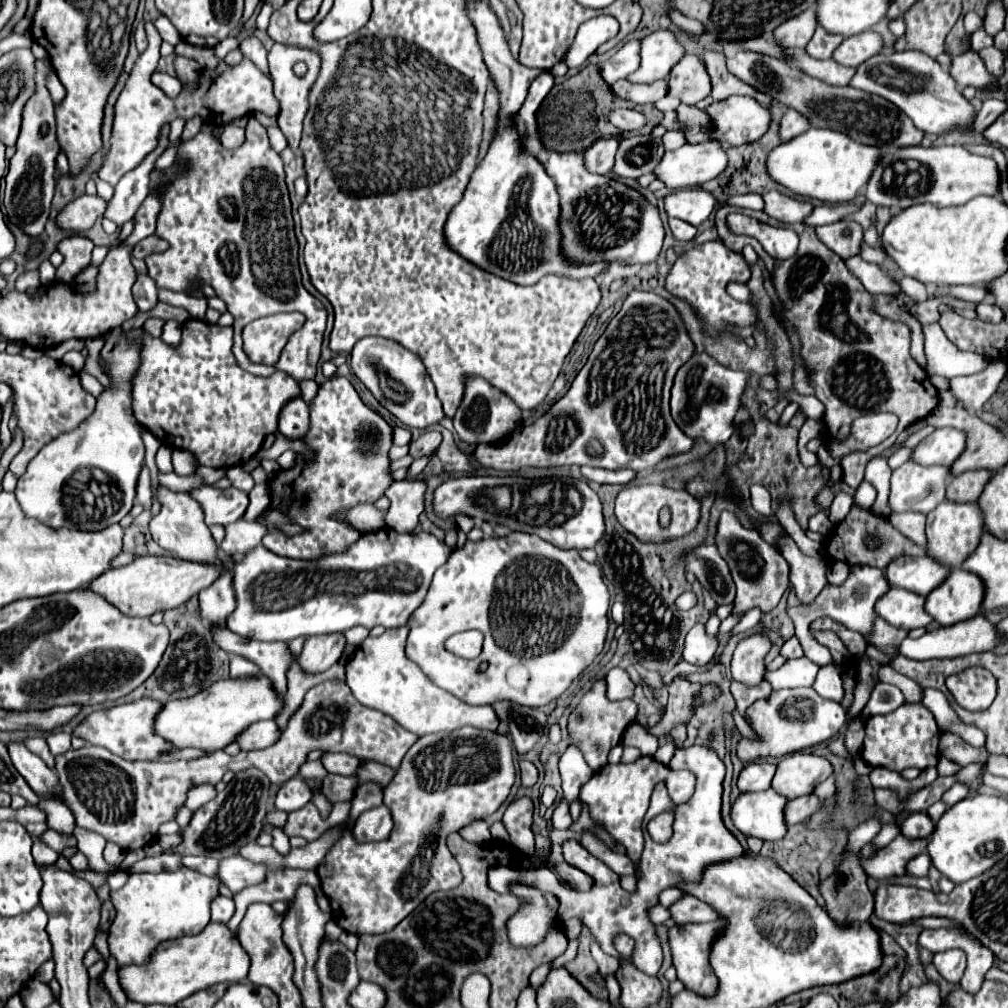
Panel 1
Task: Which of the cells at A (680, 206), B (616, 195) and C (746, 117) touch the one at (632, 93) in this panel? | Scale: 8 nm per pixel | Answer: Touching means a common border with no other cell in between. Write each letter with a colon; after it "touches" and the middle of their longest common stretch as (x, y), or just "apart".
A: apart
B: apart
C: apart

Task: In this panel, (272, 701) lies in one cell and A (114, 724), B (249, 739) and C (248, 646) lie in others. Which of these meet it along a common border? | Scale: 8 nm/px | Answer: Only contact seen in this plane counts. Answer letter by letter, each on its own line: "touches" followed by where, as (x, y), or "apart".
A: touches (158, 733)
B: touches (251, 724)
C: touches (272, 683)

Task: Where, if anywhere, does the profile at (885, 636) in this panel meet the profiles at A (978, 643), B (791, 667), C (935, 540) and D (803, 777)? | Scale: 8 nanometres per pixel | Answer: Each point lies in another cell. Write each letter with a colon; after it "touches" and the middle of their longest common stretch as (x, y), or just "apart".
A: touches (900, 641)
B: apart
C: apart
D: apart

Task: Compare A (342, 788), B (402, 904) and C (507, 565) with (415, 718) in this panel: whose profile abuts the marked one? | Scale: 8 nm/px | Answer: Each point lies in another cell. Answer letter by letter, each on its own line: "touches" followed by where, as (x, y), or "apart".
A: apart
B: touches (458, 728)
C: touches (434, 682)

